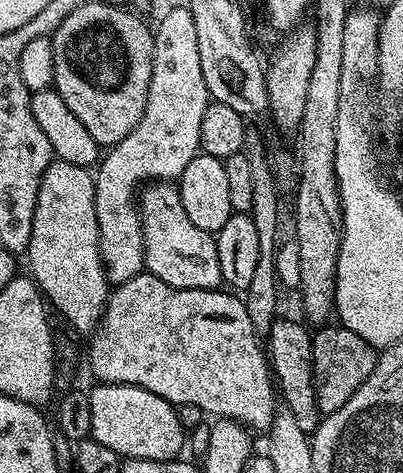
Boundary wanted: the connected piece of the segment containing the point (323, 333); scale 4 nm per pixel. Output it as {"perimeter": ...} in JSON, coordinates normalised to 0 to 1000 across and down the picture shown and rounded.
{"perimeter":[[[849,689],[811,691],[794,691],[772,715],[777,808],[787,833],[787,858],[801,875],[846,867],[846,858],[856,858],[856,850],[866,850],[866,841],[886,833],[906,799],[926,791],[935,759],[933,738],[923,736],[916,723],[906,723],[906,715],[886,715],[876,698]]]}

